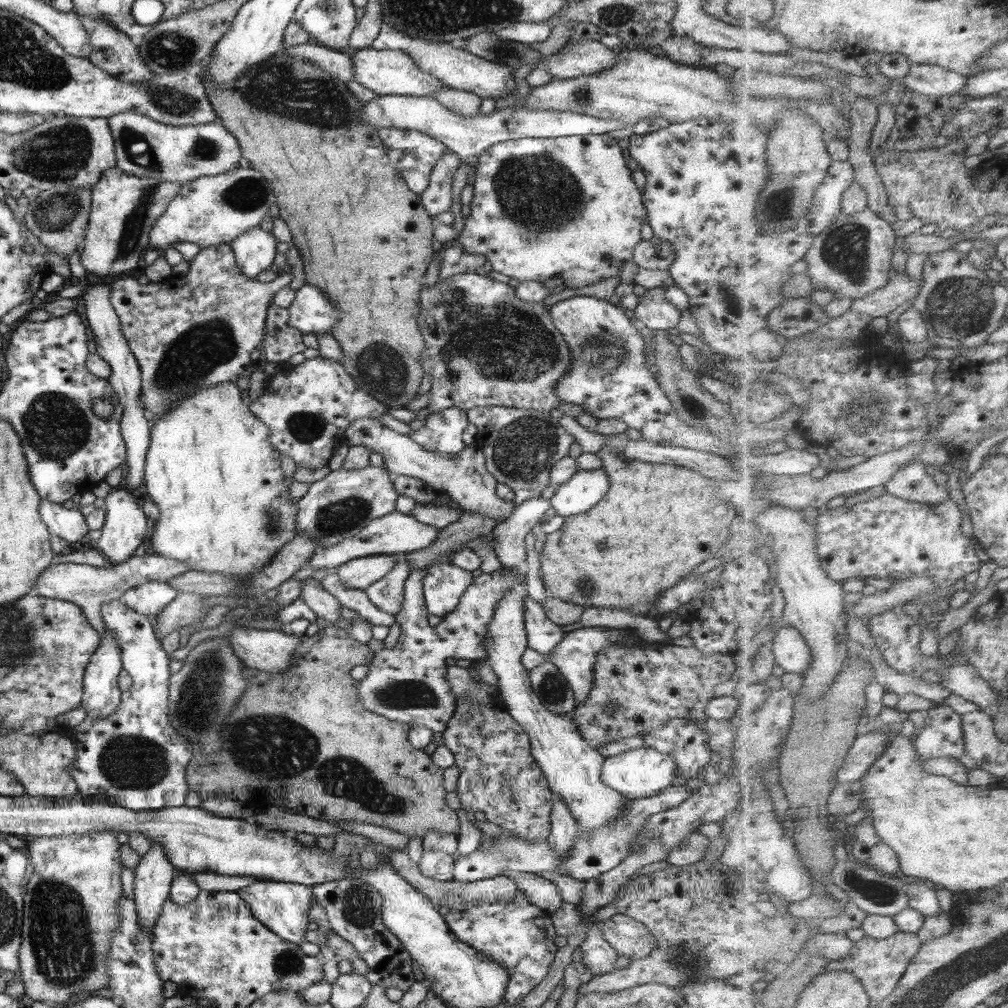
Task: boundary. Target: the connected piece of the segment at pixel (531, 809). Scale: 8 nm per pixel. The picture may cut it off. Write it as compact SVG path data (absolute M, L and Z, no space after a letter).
M461 699L456 704L446 730L442 732L441 740L454 753L459 772L456 794L464 810L484 812L488 821L531 844L539 844L548 838L555 794L550 790L540 765L532 756L528 734L508 711L494 708L493 703L474 703L471 699Z

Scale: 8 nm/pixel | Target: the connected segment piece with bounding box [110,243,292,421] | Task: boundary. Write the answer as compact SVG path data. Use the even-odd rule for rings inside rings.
M229 243L200 249L189 261L186 275L172 274L162 283L148 282L143 285L131 276L114 281L110 285L110 304L120 318L120 332L128 340L129 348L140 365L140 401L144 403L148 420L164 415L174 403L202 385L235 381L238 374L250 366L250 355L254 349L259 348L264 338L267 310L274 295L278 290L289 286L290 282L292 272L287 267L270 282L260 282L257 278L244 275Z

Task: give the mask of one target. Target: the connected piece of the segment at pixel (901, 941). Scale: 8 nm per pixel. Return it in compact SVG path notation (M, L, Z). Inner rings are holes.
M902 930L887 939L866 936L862 940L856 941L856 946L854 946L850 956L830 961L827 971L850 971L854 975L858 975L858 978L862 979L862 983L866 985L872 1000L882 1002L890 998L900 986L900 982L905 973L908 972L911 962L920 954L923 943L919 933Z

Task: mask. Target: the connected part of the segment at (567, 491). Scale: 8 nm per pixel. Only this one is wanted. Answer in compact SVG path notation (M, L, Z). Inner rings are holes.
M604 469L577 470L576 474L560 484L550 498L550 506L563 517L582 514L596 506L610 488L610 479Z

